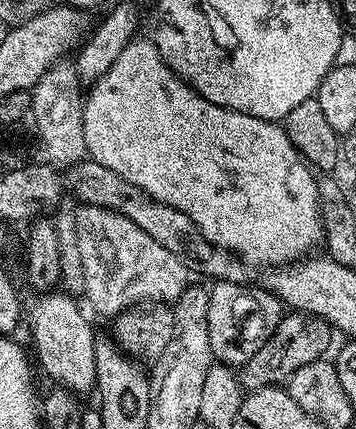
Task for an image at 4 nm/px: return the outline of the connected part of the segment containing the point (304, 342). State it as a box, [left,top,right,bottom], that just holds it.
[240,311,332,392]

